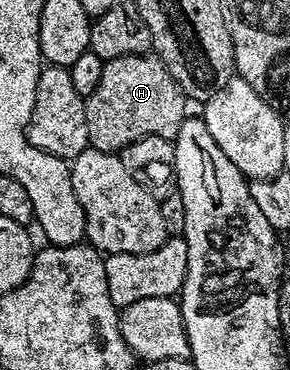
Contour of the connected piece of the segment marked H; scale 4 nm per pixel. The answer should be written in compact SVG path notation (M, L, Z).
M156 54L121 56L105 61L100 74L100 86L96 86L96 90L90 96L85 97L85 101L88 138L90 139L89 147L101 152L118 154L122 148L150 135L159 135L160 138L173 141L181 128L181 124L188 117L186 93L171 78L164 62Z

